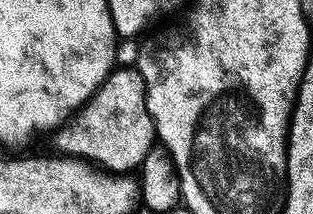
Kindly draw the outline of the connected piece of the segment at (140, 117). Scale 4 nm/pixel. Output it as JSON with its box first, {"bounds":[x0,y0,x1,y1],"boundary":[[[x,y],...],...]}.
{"bounds":[52,67,155,174],"boundary":[[[114,67],[108,78],[95,90],[92,98],[81,105],[64,124],[52,133],[52,136],[53,144],[62,157],[88,162],[112,174],[136,173],[141,167],[143,158],[147,158],[147,154],[155,147],[155,125],[147,110],[145,83],[141,75],[137,73],[136,67]]]}

